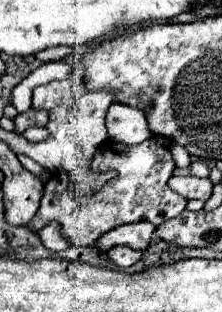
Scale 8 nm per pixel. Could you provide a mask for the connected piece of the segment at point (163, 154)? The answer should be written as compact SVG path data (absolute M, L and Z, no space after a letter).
M152 136L136 146L126 146L120 143L101 144L93 157L90 169L96 172L116 170L118 174L94 196L78 200L74 196L74 188L58 190L56 188L56 176L52 176L44 184L44 194L40 198L40 208L32 222L26 226L34 234L42 230L50 222L60 224L62 236L76 248L92 246L104 232L132 222L150 222L154 226L160 226L164 220L178 216L186 208L186 200L168 188L168 178L172 176L176 164L168 148L162 146L160 138Z

